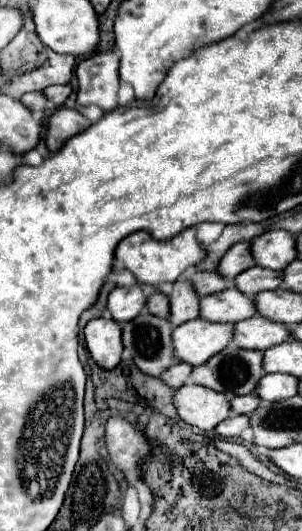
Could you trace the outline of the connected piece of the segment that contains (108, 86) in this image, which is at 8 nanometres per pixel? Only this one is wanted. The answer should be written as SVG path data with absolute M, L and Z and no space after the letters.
M99 53L79 63L77 105L97 105L103 111L117 109L119 89L119 57L115 53Z

